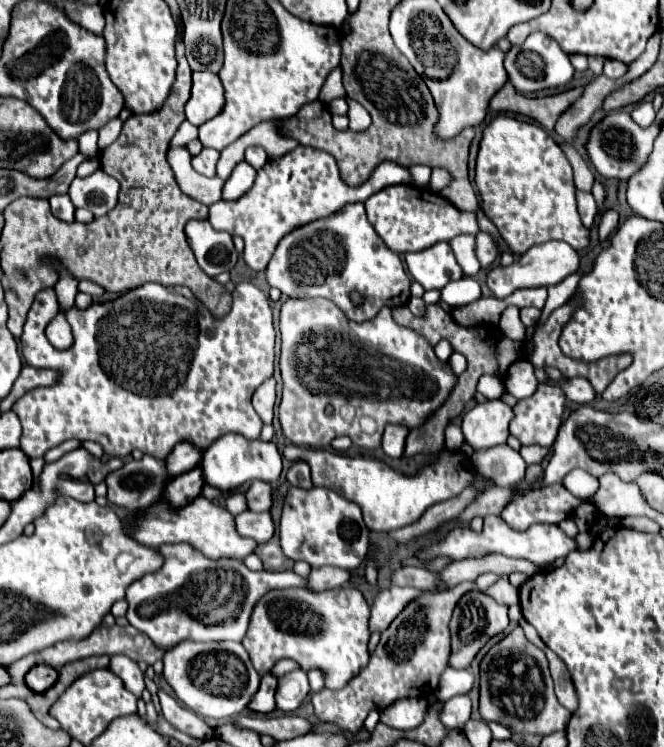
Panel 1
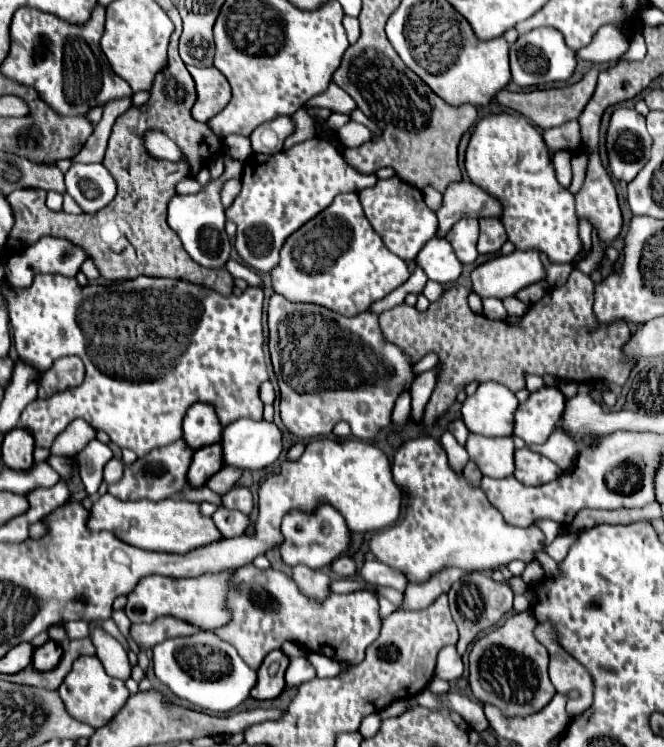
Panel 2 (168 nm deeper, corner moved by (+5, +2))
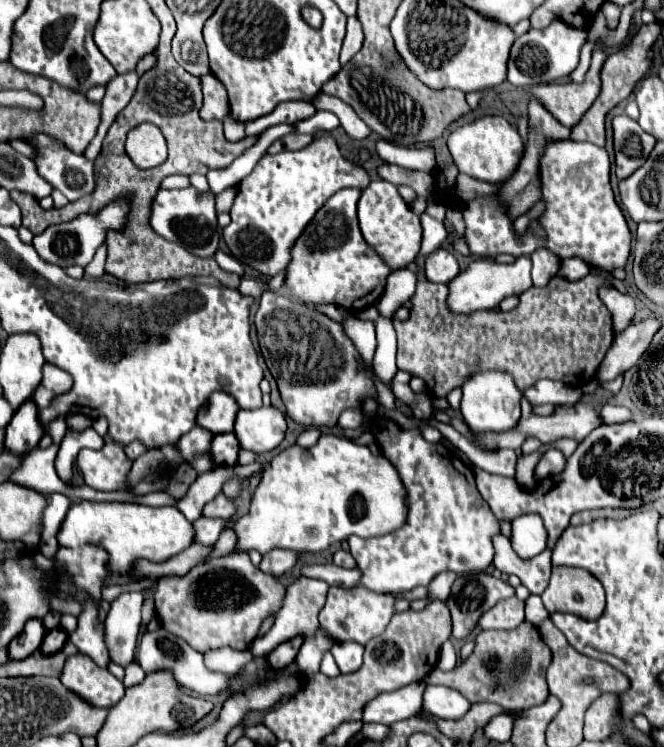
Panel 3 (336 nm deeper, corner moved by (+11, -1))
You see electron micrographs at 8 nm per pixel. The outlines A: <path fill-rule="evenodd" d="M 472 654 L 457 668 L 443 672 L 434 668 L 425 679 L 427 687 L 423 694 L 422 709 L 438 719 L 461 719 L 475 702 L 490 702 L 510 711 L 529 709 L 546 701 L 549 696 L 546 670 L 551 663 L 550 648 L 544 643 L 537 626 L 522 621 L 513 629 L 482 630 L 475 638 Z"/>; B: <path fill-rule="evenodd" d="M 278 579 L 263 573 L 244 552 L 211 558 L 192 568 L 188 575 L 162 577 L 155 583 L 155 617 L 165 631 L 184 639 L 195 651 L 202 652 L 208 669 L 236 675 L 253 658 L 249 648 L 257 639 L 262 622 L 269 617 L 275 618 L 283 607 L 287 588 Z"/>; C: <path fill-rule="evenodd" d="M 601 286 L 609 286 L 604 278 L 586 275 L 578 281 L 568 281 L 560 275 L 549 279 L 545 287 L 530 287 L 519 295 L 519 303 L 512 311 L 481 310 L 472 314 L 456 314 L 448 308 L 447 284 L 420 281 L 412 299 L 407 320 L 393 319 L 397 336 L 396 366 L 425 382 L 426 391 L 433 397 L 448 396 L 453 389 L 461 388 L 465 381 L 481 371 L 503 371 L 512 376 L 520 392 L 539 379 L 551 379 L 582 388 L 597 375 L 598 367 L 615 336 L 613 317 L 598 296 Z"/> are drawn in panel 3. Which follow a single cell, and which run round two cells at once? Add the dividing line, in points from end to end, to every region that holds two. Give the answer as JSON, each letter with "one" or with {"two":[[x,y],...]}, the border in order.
{"A":{"two":[[427,685],[442,684],[449,686],[458,690],[472,702]]},"B":{"two":[[248,650],[236,650],[230,646],[222,646],[203,653]]},"C":"one"}

